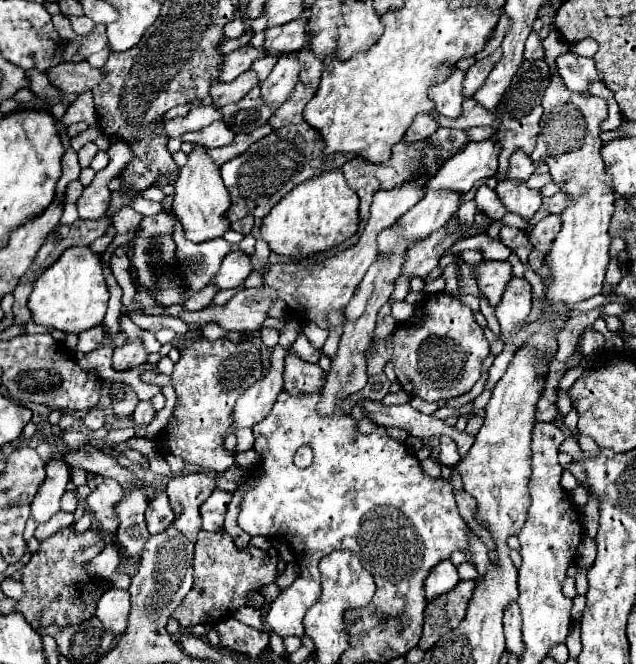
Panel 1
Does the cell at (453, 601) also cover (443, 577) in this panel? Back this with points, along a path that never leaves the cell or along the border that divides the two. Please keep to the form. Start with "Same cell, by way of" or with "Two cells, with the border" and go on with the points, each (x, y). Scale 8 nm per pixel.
Two cells, with the border (427, 603), (432, 603), (432, 600), (435, 600), (439, 598), (441, 595), (451, 592), (456, 587), (456, 584), (460, 582), (461, 579)

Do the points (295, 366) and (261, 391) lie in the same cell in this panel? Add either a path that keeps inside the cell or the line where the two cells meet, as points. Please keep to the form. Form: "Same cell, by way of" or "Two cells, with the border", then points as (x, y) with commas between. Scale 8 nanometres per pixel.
Two cells, with the border (283, 389), (283, 373), (285, 366), (285, 357), (287, 356), (287, 351), (285, 351), (285, 349)

